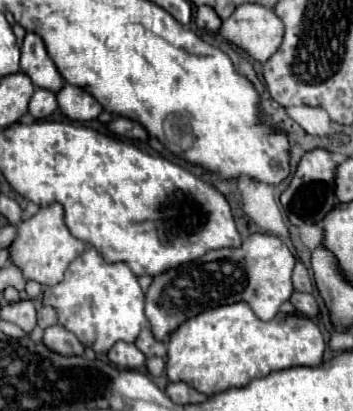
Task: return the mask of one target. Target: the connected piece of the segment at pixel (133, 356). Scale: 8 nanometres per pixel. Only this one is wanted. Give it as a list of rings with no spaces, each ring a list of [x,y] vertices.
[[[115,343],[109,349],[109,361],[121,369],[139,369],[145,363],[145,355],[133,343]]]

